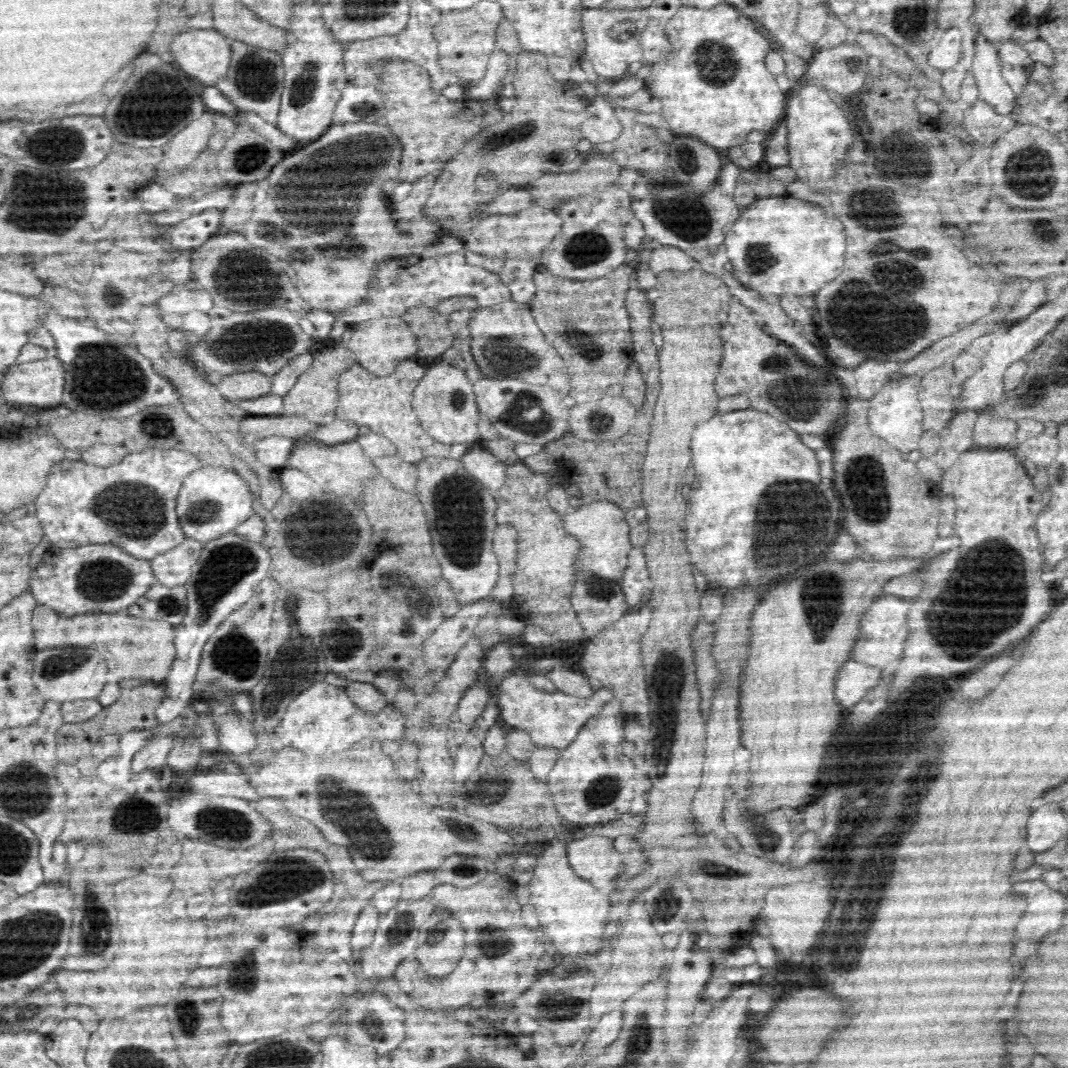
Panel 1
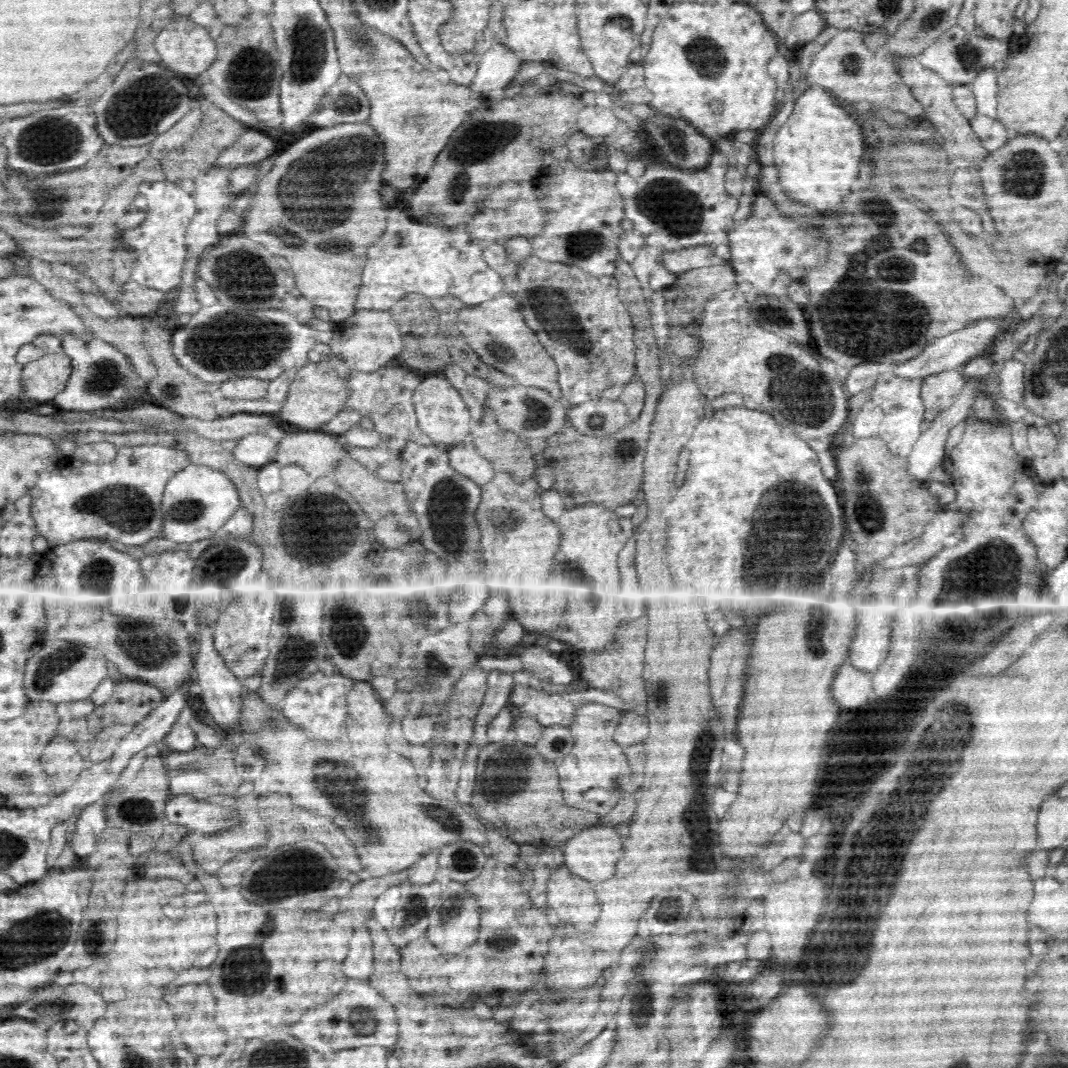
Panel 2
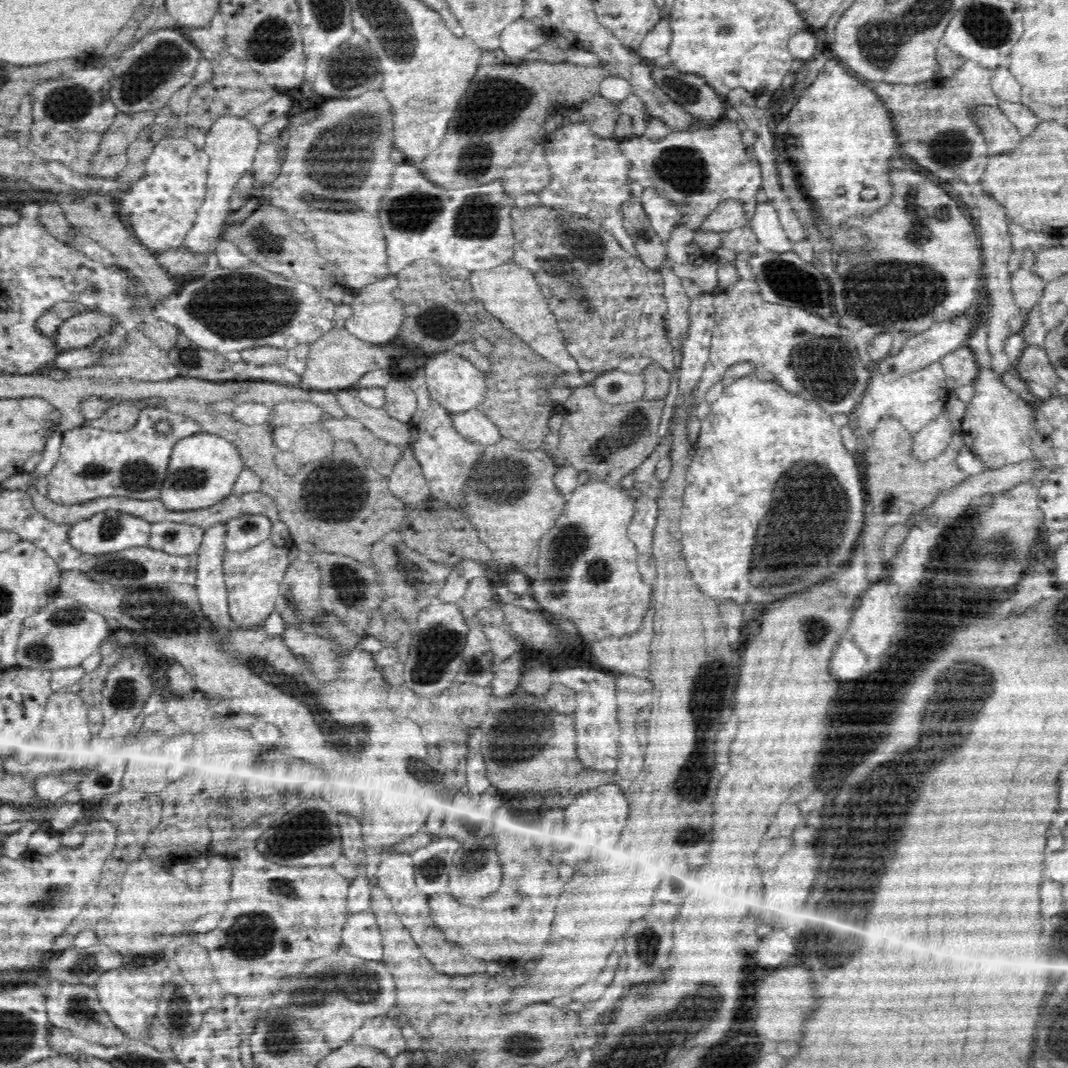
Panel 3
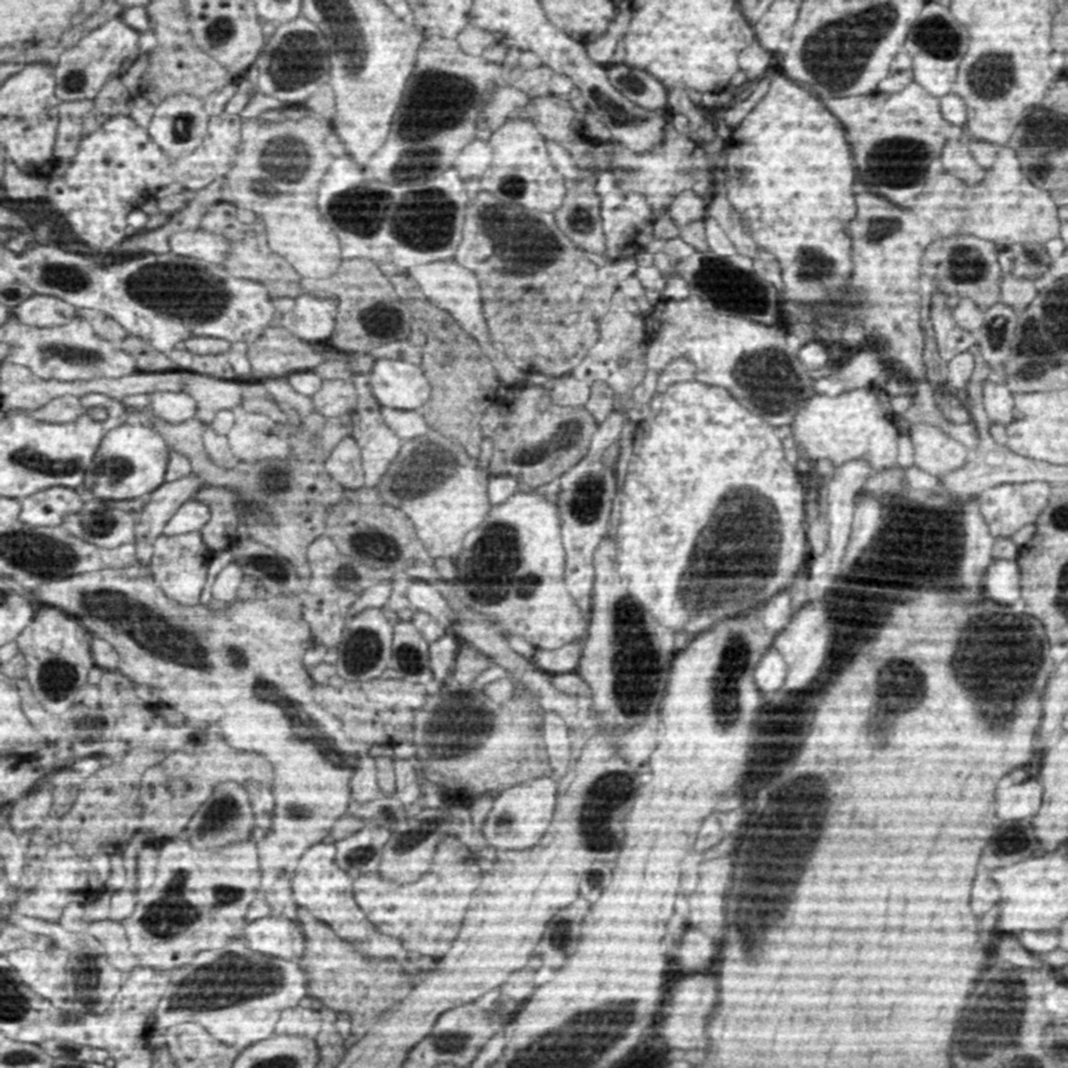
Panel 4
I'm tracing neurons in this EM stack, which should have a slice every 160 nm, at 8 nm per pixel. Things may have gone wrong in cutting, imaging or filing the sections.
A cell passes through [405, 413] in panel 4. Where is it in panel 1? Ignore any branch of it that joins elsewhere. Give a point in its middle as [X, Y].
[489, 471]

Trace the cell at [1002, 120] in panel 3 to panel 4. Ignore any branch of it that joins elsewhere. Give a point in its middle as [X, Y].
[956, 158]

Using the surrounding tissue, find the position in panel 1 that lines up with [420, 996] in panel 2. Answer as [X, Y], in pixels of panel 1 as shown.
[416, 996]

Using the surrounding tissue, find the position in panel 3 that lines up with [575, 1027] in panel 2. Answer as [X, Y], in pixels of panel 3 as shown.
[585, 998]

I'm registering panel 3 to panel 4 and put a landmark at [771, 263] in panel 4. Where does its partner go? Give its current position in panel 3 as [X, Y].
[826, 252]

